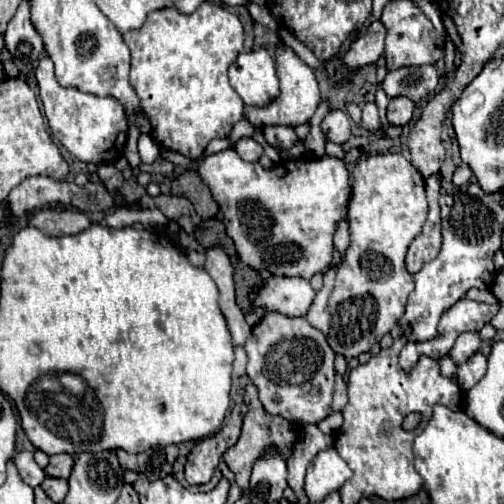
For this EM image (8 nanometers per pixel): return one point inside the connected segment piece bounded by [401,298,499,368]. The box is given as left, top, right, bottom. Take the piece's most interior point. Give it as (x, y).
(466, 315)

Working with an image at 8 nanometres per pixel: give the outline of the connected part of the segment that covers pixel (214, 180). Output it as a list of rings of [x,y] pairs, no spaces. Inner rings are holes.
[[[229,148],[203,158],[199,164],[199,174],[203,182],[207,182],[215,202],[221,204],[227,236],[233,240],[241,262],[255,270],[269,270],[277,276],[301,276],[311,280],[313,274],[325,272],[331,266],[335,222],[347,214],[351,194],[349,172],[339,158],[331,156],[315,160],[291,158],[285,162],[289,164],[277,164],[275,168],[265,170],[261,164],[243,162],[241,156]]]

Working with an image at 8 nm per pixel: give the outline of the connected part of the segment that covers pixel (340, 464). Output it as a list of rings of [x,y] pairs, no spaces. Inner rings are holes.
[[[335,446],[319,452],[307,468],[307,476],[305,476],[307,498],[311,502],[323,500],[329,492],[339,490],[343,482],[351,478],[351,474],[353,474],[351,468],[339,456]]]

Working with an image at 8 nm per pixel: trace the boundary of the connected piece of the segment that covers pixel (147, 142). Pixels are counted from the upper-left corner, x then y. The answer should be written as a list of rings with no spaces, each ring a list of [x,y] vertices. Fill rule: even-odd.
[[[151,136],[139,138],[139,156],[141,156],[141,162],[145,164],[153,164],[153,160],[159,156],[159,146]]]

